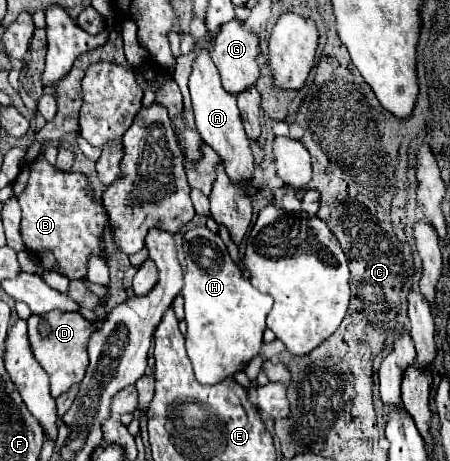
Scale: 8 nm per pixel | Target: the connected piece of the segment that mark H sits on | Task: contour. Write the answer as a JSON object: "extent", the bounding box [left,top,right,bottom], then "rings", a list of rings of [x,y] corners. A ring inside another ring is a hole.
{"extent":[182,225,272,383],"rings":[[[206,225],[194,227],[182,235],[186,253],[184,273],[184,309],[186,309],[186,351],[200,383],[218,383],[232,377],[252,357],[258,355],[266,315],[272,309],[272,297],[256,291],[244,279],[238,263],[228,255],[224,241]]]}

